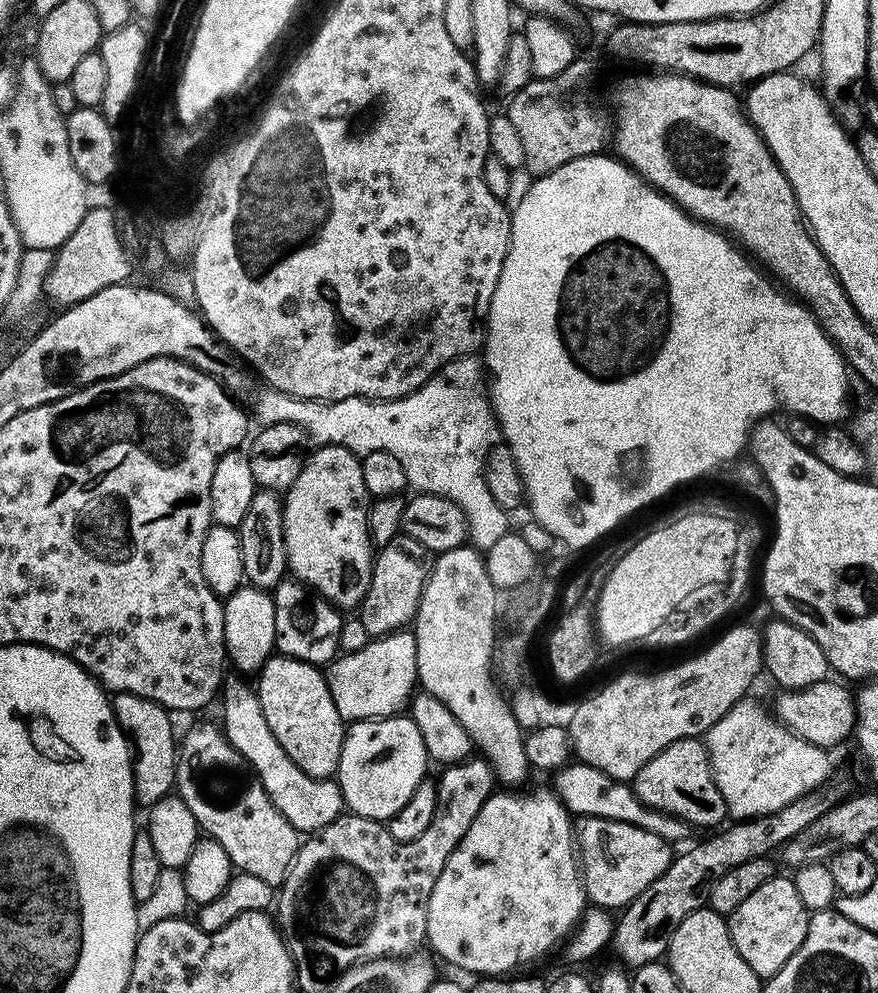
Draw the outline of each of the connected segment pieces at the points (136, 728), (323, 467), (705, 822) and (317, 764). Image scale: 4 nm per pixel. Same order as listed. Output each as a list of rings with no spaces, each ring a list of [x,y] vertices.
[[[117,692],[111,697],[114,718],[120,724],[124,735],[130,741],[131,751],[134,753],[132,761],[132,799],[135,807],[141,810],[152,808],[163,796],[169,795],[178,784],[178,736],[172,733],[172,720],[169,709],[158,702],[150,702],[150,698],[142,698],[138,694]]]
[[[325,444],[315,450],[316,453],[313,451],[305,459],[304,469],[298,474],[298,478],[294,478],[294,482],[282,496],[287,567],[301,585],[319,594],[327,603],[340,610],[355,609],[368,593],[374,559],[374,541],[368,531],[370,497],[366,490],[366,482],[362,482],[361,457],[333,444]]]
[[[699,739],[679,740],[662,750],[630,782],[633,794],[649,810],[667,814],[685,825],[712,828],[726,820],[723,800],[712,781],[707,749]]]
[[[273,654],[258,669],[259,676],[254,691],[278,746],[282,746],[301,771],[315,780],[335,777],[340,767],[346,721],[338,714],[334,698],[330,698],[327,675],[317,665]]]

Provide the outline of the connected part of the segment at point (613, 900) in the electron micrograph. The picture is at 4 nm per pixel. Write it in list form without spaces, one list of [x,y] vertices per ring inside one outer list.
[[[585,819],[574,836],[584,895],[595,907],[623,909],[663,874],[674,859],[669,841],[633,824]]]

